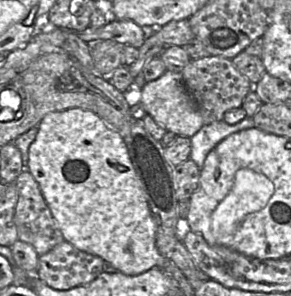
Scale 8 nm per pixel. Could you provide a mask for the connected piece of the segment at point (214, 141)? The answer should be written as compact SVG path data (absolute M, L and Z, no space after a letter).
M247 117L234 125L229 125L224 121L203 125L203 127L191 137L190 159L201 169L209 152L222 140L236 132L254 128L255 124L252 120L252 118Z

